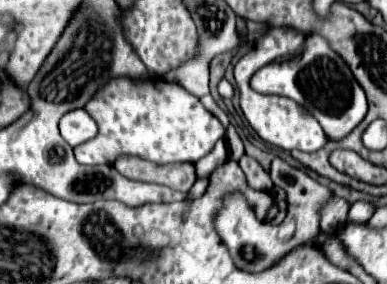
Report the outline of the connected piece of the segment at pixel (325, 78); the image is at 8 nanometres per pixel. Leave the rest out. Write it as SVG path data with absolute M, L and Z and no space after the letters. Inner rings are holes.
M320 35L306 37L306 51L302 53L300 59L294 57L284 63L270 63L256 71L250 85L258 93L284 95L294 99L298 105L302 105L316 117L316 121L322 125L324 133L332 141L348 135L364 119L368 111L366 95L358 81L352 77L352 71Z

